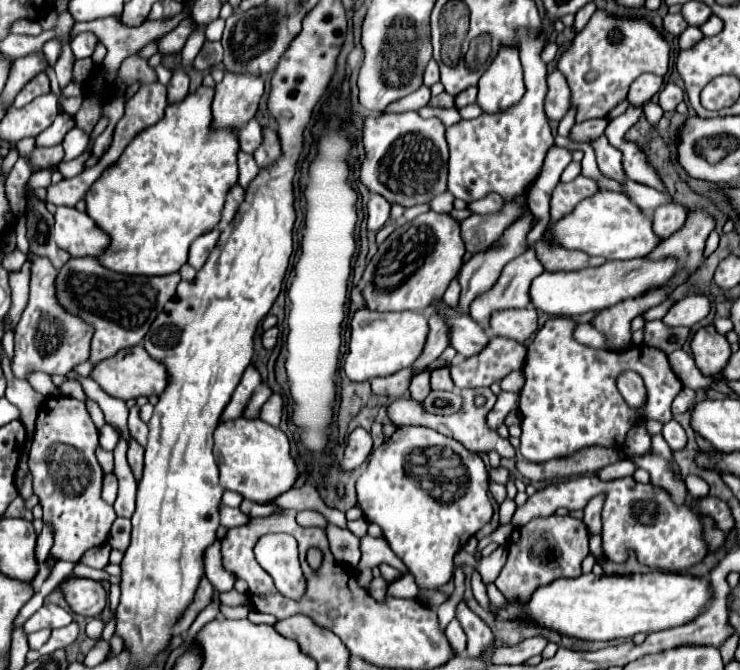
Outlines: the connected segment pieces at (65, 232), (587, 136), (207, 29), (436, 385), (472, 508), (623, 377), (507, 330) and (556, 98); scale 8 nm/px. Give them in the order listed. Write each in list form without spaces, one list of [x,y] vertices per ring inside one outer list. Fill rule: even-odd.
[[[57,206],[55,242],[71,256],[97,256],[109,244],[109,236],[103,234],[85,212]]]
[[[593,118],[585,120],[583,124],[575,124],[571,130],[571,138],[577,142],[589,142],[593,138],[599,138],[609,124],[609,118]]]
[[[217,18],[215,22],[203,26],[203,36],[205,36],[205,40],[209,40],[209,42],[219,40],[219,38],[221,38],[221,32],[223,32],[223,26],[225,26],[225,22],[223,22],[221,18]]]
[[[439,368],[431,372],[431,388],[433,390],[455,390],[455,384],[449,376],[449,368]]]
[[[401,426],[387,442],[373,450],[365,466],[361,466],[361,476],[357,480],[357,506],[369,522],[383,528],[385,540],[413,572],[417,586],[441,588],[453,576],[455,554],[483,524],[489,522],[493,514],[487,488],[489,474],[481,456],[465,450],[459,442],[439,434],[437,430],[425,426]]]
[[[633,372],[619,374],[617,388],[619,388],[621,396],[627,402],[631,402],[631,406],[639,408],[645,402],[645,386],[643,386],[643,378],[639,374],[633,374]]]
[[[531,306],[523,310],[497,310],[491,314],[489,328],[493,336],[525,342],[537,330],[537,312]]]
[[[555,70],[553,74],[547,76],[547,84],[549,84],[549,92],[545,98],[545,114],[551,120],[561,120],[567,112],[569,112],[569,102],[571,102],[571,90],[567,86],[565,76]]]

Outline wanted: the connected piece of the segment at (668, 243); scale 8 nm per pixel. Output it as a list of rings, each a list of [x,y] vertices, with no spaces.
[[[693,208],[689,210],[687,222],[681,226],[681,230],[665,238],[649,254],[649,258],[659,260],[659,258],[673,256],[683,264],[685,270],[695,270],[703,260],[705,240],[713,230],[715,230],[715,218],[703,208]]]

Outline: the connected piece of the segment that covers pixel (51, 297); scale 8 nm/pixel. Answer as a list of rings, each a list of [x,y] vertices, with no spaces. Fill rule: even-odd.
[[[33,252],[27,254],[31,262],[31,292],[27,308],[23,310],[17,326],[15,326],[15,354],[11,362],[13,376],[19,380],[27,380],[33,370],[41,370],[49,376],[69,374],[77,364],[89,358],[89,342],[93,336],[93,328],[81,322],[79,318],[67,314],[55,300],[55,276],[57,270],[49,262],[49,258],[41,258]]]

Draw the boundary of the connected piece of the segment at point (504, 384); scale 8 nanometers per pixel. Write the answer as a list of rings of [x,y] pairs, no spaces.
[[[515,370],[515,372],[511,372],[509,376],[505,376],[501,380],[501,388],[507,390],[507,392],[519,392],[523,388],[523,384],[525,384],[523,370]]]

